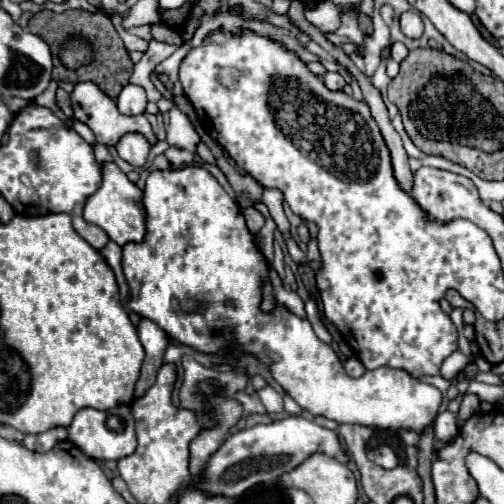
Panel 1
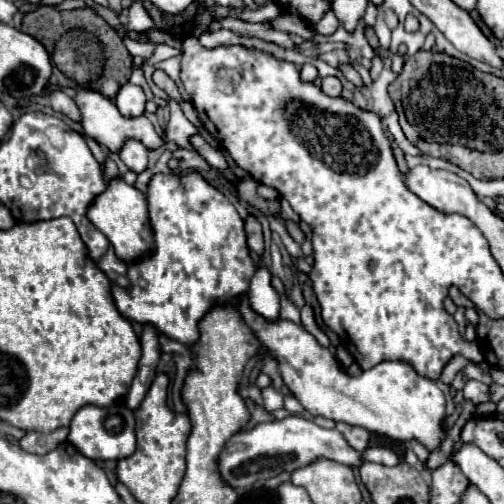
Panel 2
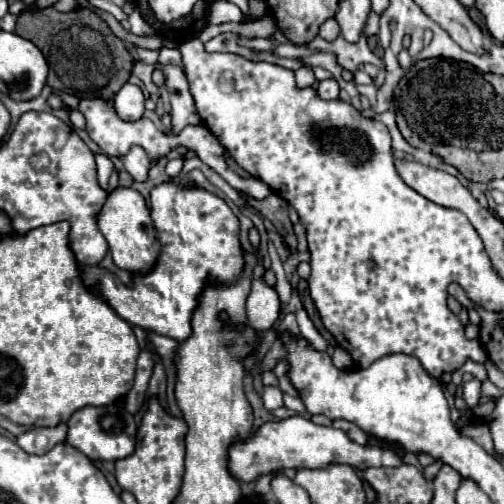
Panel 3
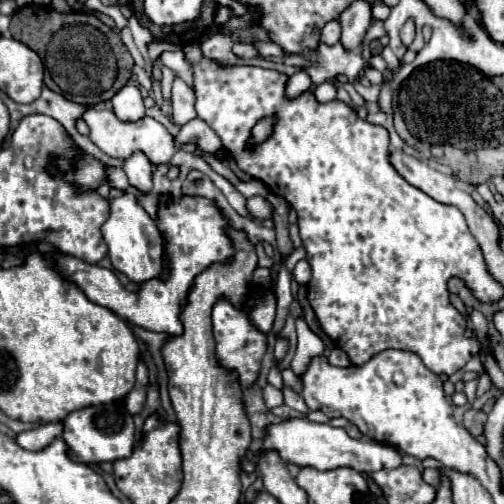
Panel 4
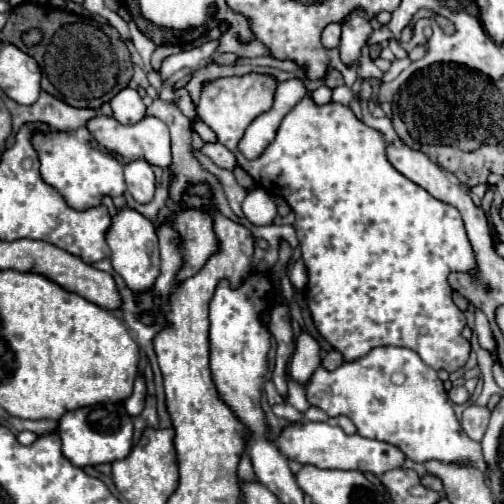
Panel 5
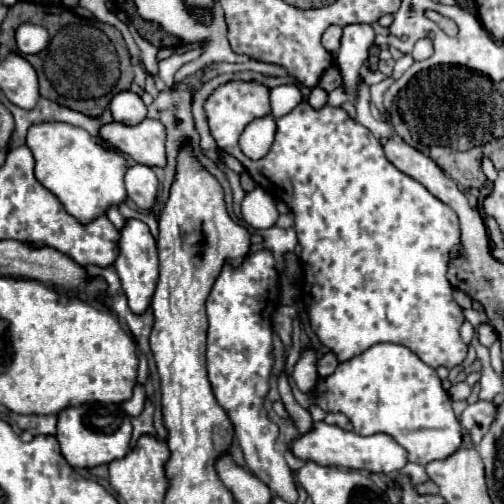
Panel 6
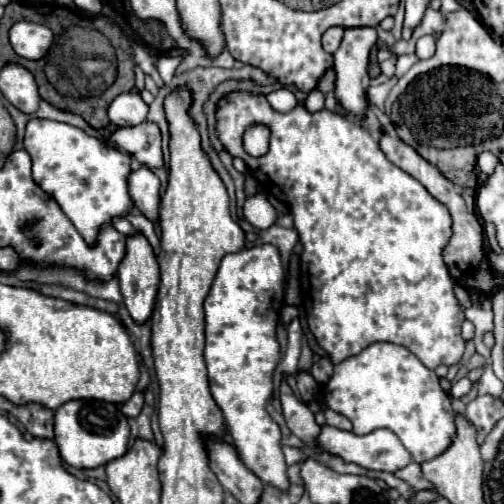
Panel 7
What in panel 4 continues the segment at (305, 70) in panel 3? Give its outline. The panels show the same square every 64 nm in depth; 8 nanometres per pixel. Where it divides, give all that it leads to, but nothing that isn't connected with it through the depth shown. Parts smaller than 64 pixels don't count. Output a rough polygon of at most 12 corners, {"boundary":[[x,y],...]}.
{"boundary":[[296,72],[288,78],[284,96],[296,98],[310,90],[306,72]]}

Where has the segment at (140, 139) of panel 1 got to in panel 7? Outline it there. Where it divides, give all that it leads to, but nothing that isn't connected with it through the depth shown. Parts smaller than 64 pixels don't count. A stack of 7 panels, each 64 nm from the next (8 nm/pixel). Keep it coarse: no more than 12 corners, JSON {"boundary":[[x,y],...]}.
{"boundary":[[142,166],[128,178],[134,206],[158,222],[160,180]]}

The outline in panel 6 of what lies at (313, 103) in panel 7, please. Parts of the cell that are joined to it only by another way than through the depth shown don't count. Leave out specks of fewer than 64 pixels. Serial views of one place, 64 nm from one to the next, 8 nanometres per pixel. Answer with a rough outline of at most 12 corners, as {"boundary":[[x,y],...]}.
{"boundary":[[320,86],[312,88],[308,104],[312,108],[322,108],[328,94]]}

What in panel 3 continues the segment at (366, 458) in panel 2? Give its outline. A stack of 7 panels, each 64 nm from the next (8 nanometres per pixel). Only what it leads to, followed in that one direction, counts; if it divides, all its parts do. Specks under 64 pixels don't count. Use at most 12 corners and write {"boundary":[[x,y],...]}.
{"boundary":[[304,416],[266,422],[230,448],[240,482],[284,468],[400,466]]}

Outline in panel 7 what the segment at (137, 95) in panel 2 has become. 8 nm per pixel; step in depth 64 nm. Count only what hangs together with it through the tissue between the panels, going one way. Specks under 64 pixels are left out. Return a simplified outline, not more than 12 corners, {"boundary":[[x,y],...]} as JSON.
{"boundary":[[126,92],[108,106],[118,128],[146,120],[148,106],[138,92]]}

